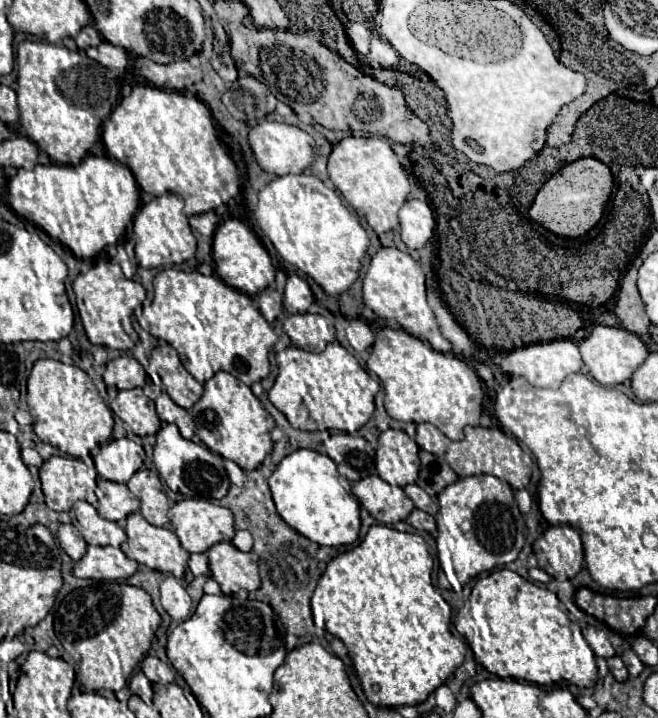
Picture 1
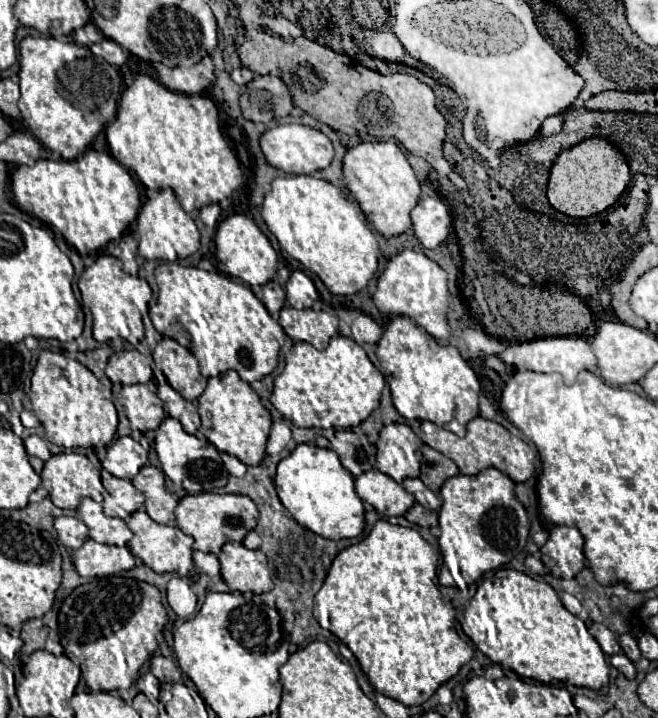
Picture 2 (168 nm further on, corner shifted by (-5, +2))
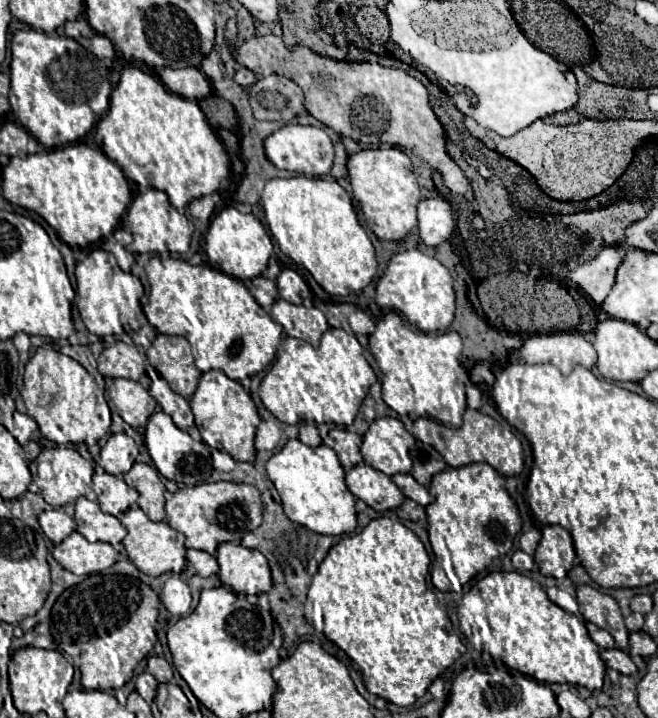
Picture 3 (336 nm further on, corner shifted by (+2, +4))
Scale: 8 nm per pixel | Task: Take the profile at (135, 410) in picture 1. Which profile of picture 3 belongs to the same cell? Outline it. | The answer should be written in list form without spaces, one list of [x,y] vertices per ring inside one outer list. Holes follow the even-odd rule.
[[[115,379],[113,387],[108,389],[108,398],[115,403],[121,419],[133,429],[145,427],[157,407],[149,391],[131,379]]]

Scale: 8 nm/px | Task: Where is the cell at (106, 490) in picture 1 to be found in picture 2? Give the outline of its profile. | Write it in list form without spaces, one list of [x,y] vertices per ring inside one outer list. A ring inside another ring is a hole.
[[[102,471],[102,485],[108,493],[102,503],[108,517],[120,517],[126,521],[134,511],[144,505],[144,495],[132,485],[130,479],[120,479],[110,475],[108,471]]]

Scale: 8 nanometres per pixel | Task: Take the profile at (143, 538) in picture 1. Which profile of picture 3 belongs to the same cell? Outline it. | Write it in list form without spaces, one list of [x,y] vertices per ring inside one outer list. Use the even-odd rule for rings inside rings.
[[[131,505],[123,515],[121,515],[121,523],[127,529],[127,537],[123,539],[125,551],[129,555],[129,559],[137,565],[139,571],[143,571],[145,575],[157,577],[161,573],[175,573],[179,575],[185,569],[185,535],[175,531],[171,525],[167,525],[165,521],[155,523],[151,521],[137,505]]]

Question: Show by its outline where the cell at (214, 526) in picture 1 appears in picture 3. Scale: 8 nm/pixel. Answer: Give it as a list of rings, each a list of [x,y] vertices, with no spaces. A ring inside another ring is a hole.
[[[205,483],[197,487],[185,487],[175,491],[169,501],[165,503],[167,523],[181,531],[187,541],[185,545],[189,549],[207,551],[211,555],[217,553],[217,545],[225,541],[239,543],[241,537],[261,523],[261,499],[259,491],[245,483]]]

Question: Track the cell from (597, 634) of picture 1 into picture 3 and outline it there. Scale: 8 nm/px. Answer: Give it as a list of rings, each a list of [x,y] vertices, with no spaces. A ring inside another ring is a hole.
[[[587,623],[587,631],[589,631],[589,637],[591,637],[599,647],[603,647],[603,649],[613,649],[613,647],[615,647],[613,637],[611,637],[605,629],[601,629],[601,627],[593,625],[593,623]]]

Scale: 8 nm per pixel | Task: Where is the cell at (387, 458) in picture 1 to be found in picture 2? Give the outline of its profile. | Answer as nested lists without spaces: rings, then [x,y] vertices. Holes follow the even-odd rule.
[[[404,423],[386,425],[376,441],[376,467],[402,483],[406,477],[420,475],[420,453],[422,441]]]

